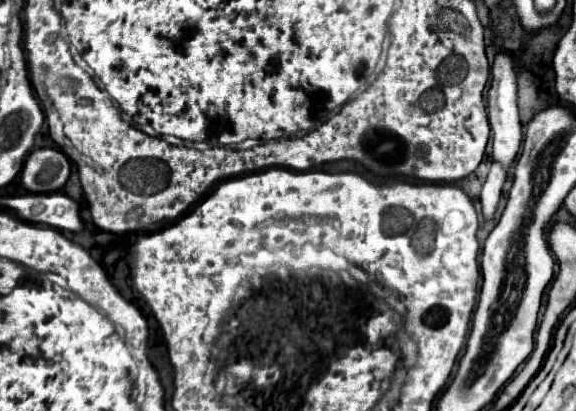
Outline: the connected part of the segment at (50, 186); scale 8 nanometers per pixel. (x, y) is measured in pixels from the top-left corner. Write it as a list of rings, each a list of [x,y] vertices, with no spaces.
[[[37,149],[29,153],[21,183],[31,193],[51,193],[61,189],[71,173],[69,159],[55,149]]]

